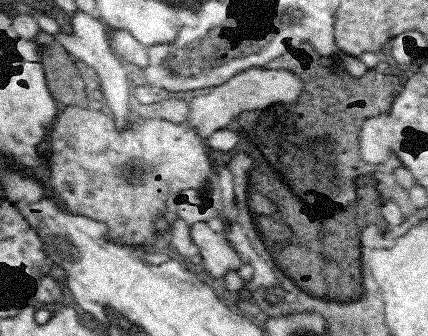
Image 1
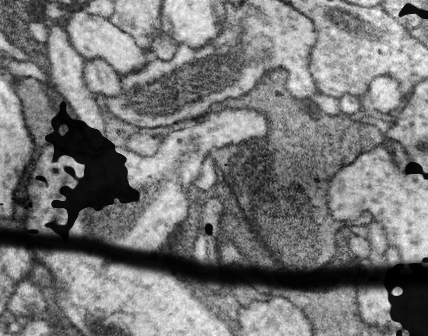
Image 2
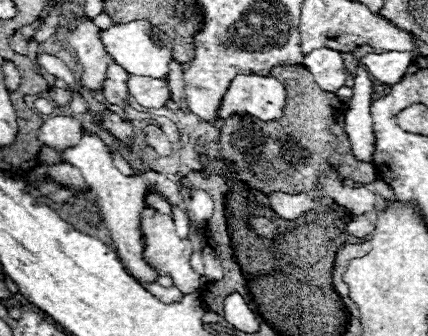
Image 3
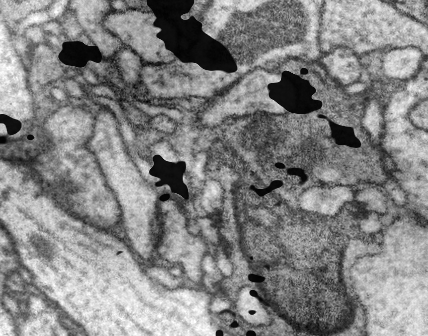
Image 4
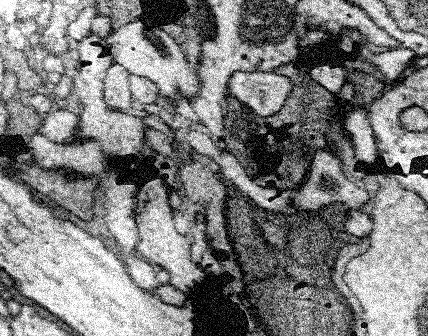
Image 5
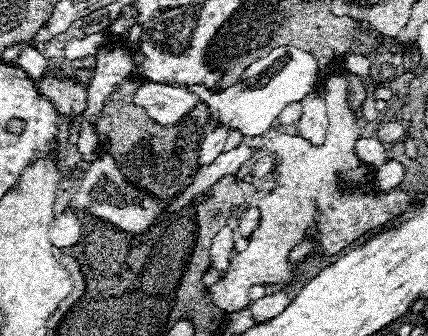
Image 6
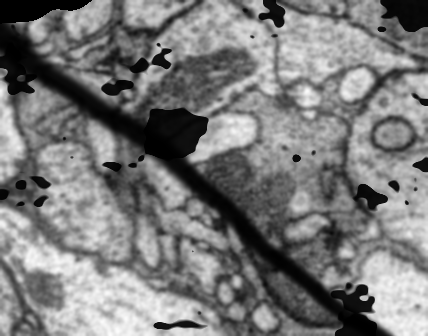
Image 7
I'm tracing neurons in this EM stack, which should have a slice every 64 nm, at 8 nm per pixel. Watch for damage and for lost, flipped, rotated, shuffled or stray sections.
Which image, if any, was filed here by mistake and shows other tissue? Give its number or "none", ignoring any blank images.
none

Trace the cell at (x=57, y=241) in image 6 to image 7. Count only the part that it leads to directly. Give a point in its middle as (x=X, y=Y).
(x=345, y=251)

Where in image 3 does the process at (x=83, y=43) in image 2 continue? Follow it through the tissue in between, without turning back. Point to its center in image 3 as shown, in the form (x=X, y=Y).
(x=143, y=51)

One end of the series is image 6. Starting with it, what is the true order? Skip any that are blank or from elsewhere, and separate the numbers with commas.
6, 5, 3, 4, 7, 1, 2

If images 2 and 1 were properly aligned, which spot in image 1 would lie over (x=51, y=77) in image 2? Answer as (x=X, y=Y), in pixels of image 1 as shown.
(x=75, y=43)

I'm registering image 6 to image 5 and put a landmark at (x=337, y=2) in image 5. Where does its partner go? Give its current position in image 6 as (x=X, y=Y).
(x=99, y=13)

